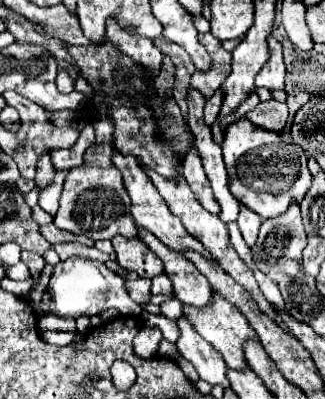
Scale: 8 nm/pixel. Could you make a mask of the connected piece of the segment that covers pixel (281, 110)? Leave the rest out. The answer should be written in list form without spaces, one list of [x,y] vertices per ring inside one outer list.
[[[270,99],[270,101],[260,101],[256,105],[256,109],[248,111],[246,117],[264,127],[264,129],[272,129],[272,131],[282,131],[284,125],[286,125],[286,119],[288,119],[288,107],[286,103],[280,103],[276,99]]]

